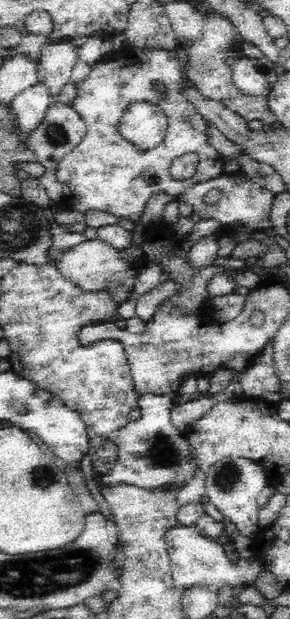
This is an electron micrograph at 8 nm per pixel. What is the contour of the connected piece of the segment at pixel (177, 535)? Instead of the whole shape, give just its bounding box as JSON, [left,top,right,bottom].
[164,526,263,592]

